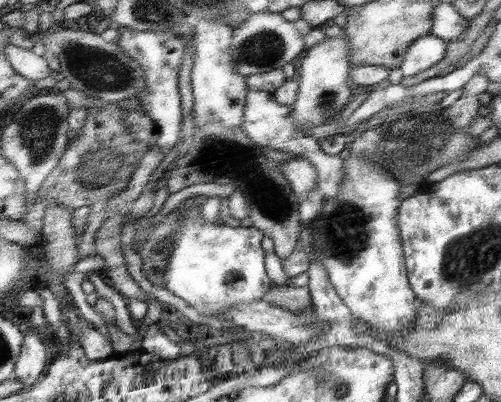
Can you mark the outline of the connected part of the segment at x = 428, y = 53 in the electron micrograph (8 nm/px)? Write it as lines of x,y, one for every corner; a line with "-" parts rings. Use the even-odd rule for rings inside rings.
432,34
415,40
407,51
402,66
399,67
405,77
417,75
425,69
437,65
447,51
449,43

